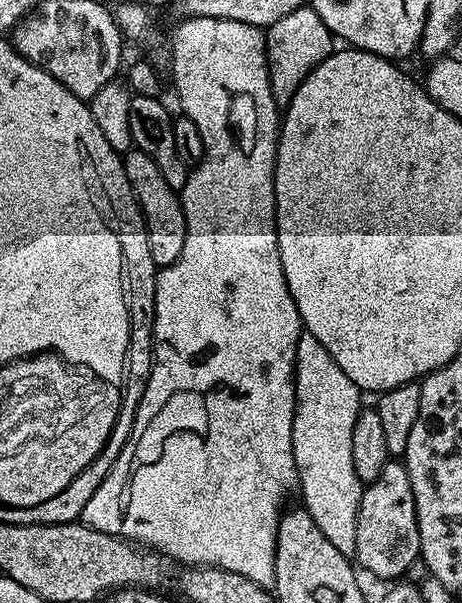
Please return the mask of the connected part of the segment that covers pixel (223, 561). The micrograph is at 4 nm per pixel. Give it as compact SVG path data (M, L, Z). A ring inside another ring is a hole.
M188 16L181 23L170 40L170 72L174 75L174 92L182 103L181 115L192 118L192 122L196 122L196 130L200 130L200 138L204 138L204 158L187 175L180 193L186 219L184 250L176 262L166 268L158 268L154 278L152 363L146 389L137 403L132 434L124 450L120 450L116 466L108 470L108 478L100 482L96 494L92 494L88 506L84 506L80 520L104 534L149 548L171 561L179 560L182 566L232 570L232 574L244 574L244 578L252 578L252 582L270 586L274 582L278 524L287 507L286 499L290 491L298 488L296 458L292 450L294 363L296 342L304 331L296 302L292 302L292 294L284 278L284 266L280 262L274 209L274 163L278 157L280 105L274 101L270 72L266 69L266 34L263 29L235 20L203 16Z

